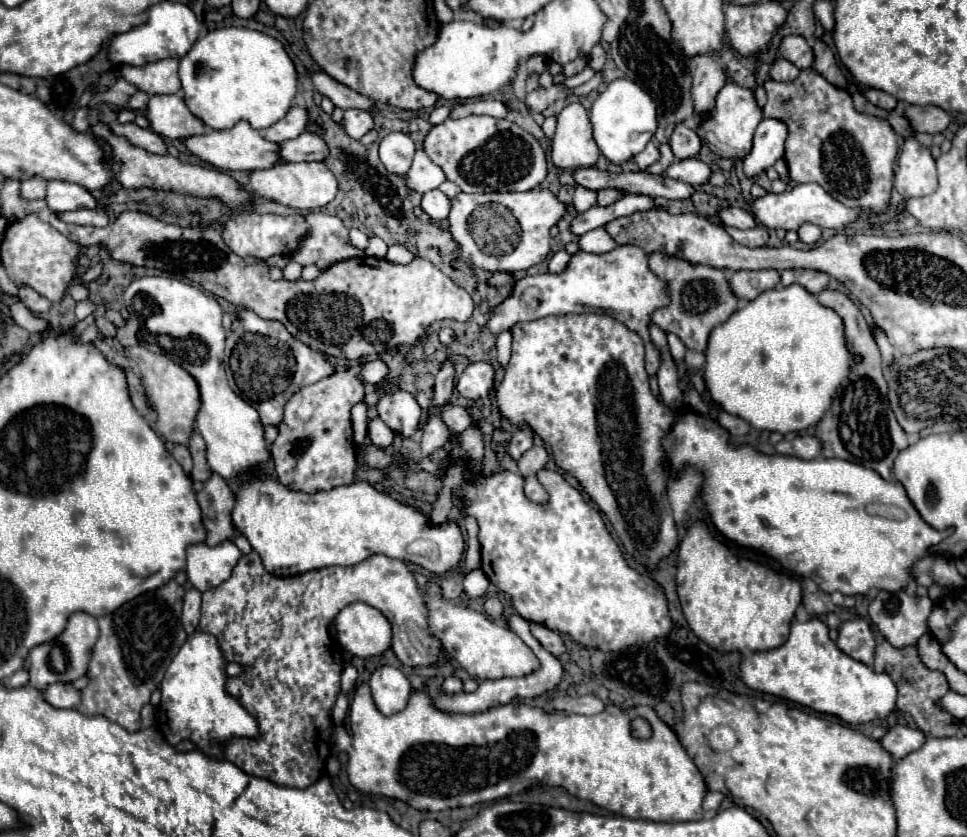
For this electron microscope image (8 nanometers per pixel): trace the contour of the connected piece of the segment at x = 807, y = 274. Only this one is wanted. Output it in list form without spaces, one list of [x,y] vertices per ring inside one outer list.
[[[796,268],[782,270],[780,278],[782,278],[782,286],[802,284],[812,294],[820,294],[828,286],[828,280],[830,280],[830,276],[826,272],[818,272],[818,270],[796,270]]]

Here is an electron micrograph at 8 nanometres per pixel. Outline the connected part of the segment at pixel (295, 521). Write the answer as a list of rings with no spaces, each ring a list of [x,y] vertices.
[[[272,478],[252,480],[238,490],[232,520],[274,576],[298,576],[326,566],[354,566],[368,554],[384,554],[444,574],[456,568],[464,554],[464,536],[454,520],[434,526],[418,508],[378,492],[368,482],[306,496],[304,492],[290,492]]]

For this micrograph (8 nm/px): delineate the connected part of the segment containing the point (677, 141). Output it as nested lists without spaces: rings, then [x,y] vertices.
[[[678,124],[676,130],[670,136],[670,148],[678,160],[694,158],[700,152],[700,136],[694,128],[688,128],[684,124]]]

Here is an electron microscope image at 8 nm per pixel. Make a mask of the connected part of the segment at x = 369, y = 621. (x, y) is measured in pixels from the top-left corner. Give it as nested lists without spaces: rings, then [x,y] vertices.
[[[366,602],[348,604],[336,616],[334,624],[338,630],[338,642],[352,656],[380,656],[392,644],[392,626],[388,618]]]

